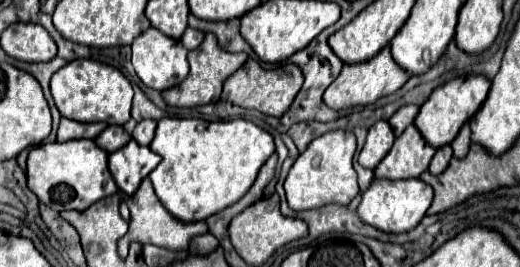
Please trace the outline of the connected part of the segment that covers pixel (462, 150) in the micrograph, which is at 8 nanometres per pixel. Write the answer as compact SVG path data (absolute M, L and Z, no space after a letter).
M468 123L458 131L458 135L450 143L450 147L454 149L454 157L464 157L466 155L468 147L470 147L470 127L468 127Z

